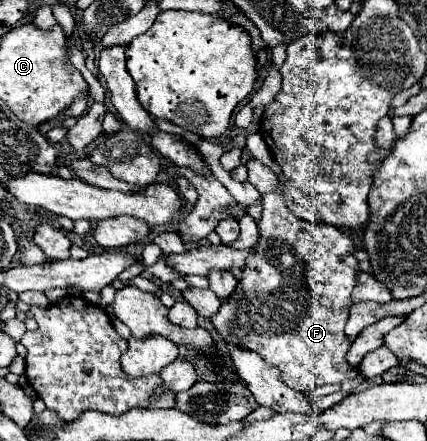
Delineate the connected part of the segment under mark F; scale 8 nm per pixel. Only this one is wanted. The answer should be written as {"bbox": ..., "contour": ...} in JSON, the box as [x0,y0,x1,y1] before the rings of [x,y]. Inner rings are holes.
{"bbox":[212,186,360,392],"contour":[[[280,186],[276,192],[262,198],[264,212],[258,222],[258,242],[252,248],[252,258],[248,258],[248,266],[242,270],[242,280],[238,280],[234,294],[222,300],[220,310],[212,316],[212,324],[228,344],[244,346],[278,368],[286,386],[298,392],[310,392],[322,384],[338,384],[360,376],[358,366],[346,362],[350,342],[344,334],[358,260],[350,254],[356,246],[344,232],[330,224],[312,224],[292,216],[284,204],[282,192]]]}

